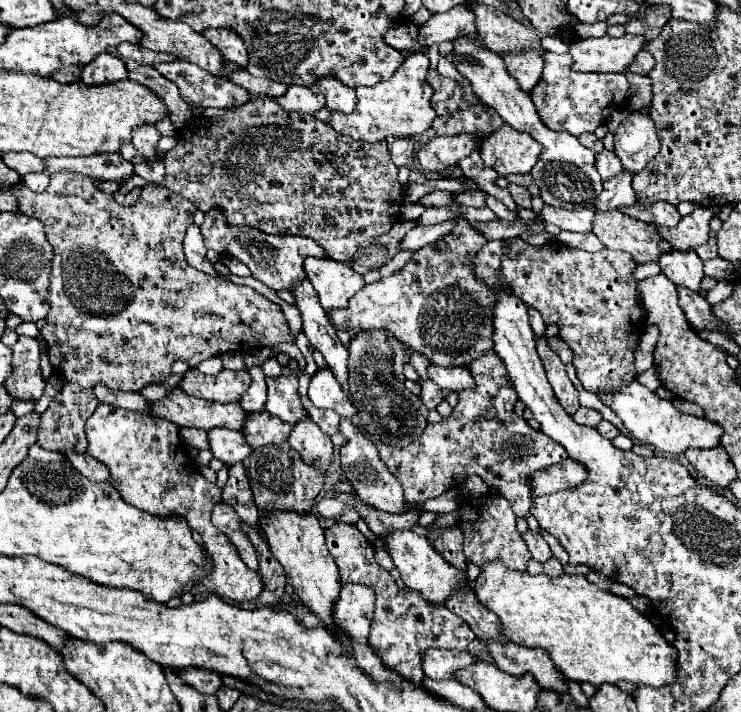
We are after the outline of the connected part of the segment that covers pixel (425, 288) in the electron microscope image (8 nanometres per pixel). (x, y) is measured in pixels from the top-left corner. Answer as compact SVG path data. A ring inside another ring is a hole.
M456 215L454 221L456 227L452 229L452 233L440 237L432 245L418 249L404 265L404 269L396 271L390 277L382 277L376 283L364 285L364 289L360 289L360 293L352 297L348 309L330 311L328 313L330 323L336 329L364 329L364 331L384 329L384 333L396 337L408 349L426 355L430 363L444 367L468 365L472 359L482 357L482 353L494 349L492 309L496 307L496 293L492 293L492 289L488 289L482 281L478 281L472 269L472 259L476 257L476 251L480 251L482 245L486 243L486 237L480 231L476 231L462 215Z

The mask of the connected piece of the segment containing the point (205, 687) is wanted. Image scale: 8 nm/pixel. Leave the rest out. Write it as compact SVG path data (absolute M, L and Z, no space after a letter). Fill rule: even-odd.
M176 669L174 671L186 685L196 689L202 695L214 695L222 685L218 673L208 673L208 669Z

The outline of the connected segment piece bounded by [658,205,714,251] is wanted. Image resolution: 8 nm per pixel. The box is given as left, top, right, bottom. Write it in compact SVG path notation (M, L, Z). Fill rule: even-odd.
M698 205L690 215L682 217L682 221L676 227L672 227L672 229L658 227L658 231L678 251L696 249L698 245L704 245L708 241L708 233L710 233L708 223L712 217L714 217L712 209Z

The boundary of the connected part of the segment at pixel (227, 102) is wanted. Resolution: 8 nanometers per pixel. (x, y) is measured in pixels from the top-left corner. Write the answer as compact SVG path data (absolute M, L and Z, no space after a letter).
M176 59L172 63L160 63L154 69L158 69L180 89L182 99L190 107L196 105L200 109L234 109L250 101L250 93L246 93L246 89L224 77L212 77L188 61Z

